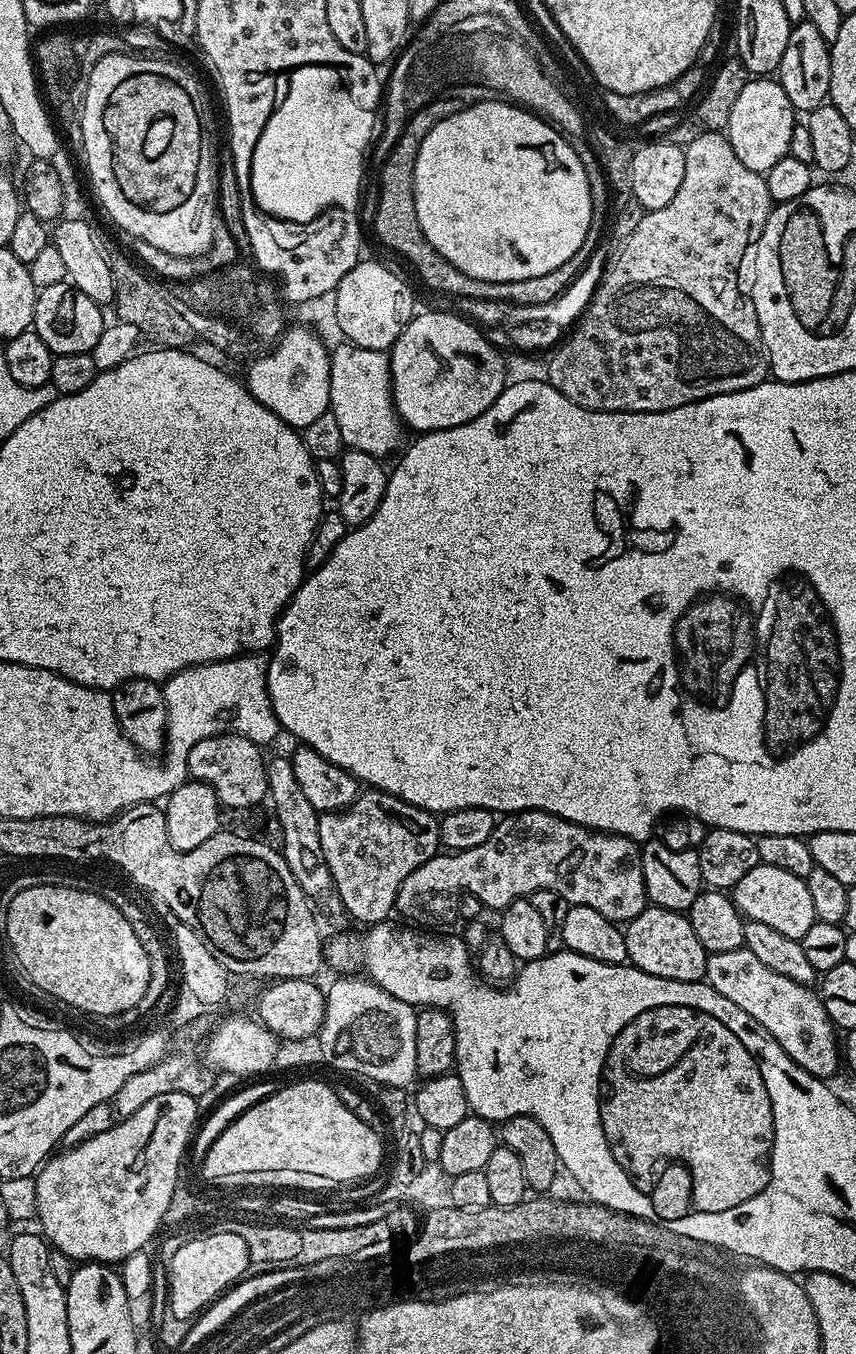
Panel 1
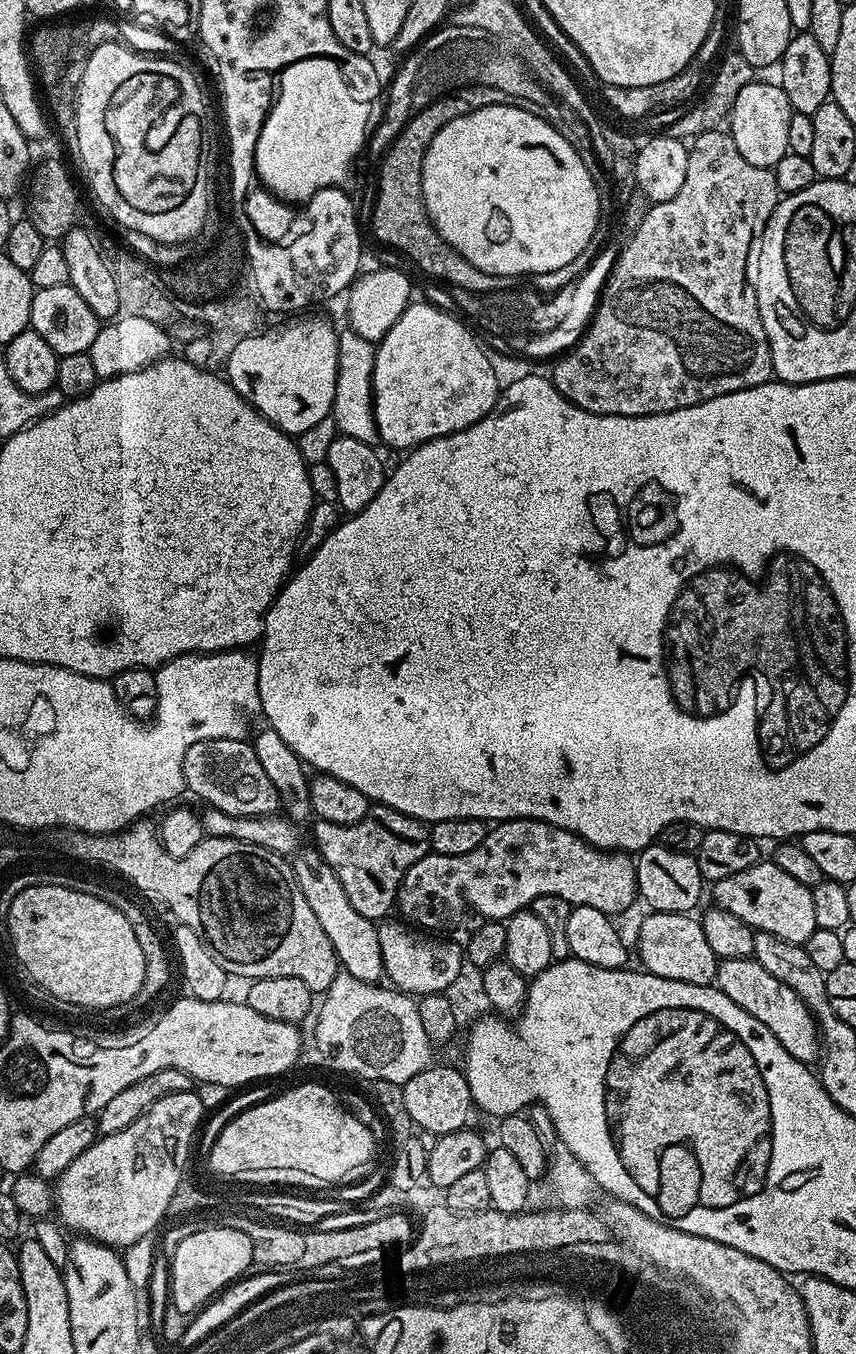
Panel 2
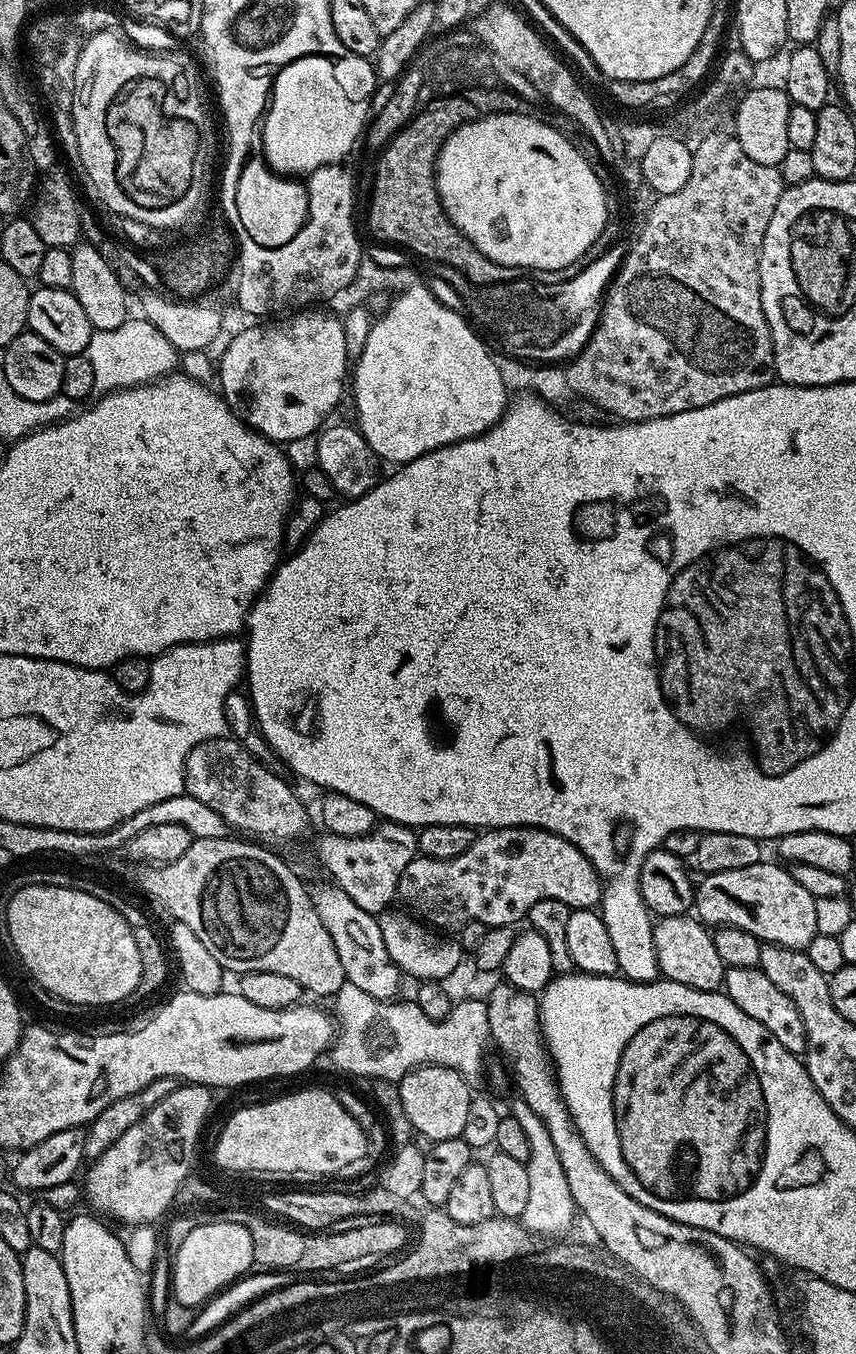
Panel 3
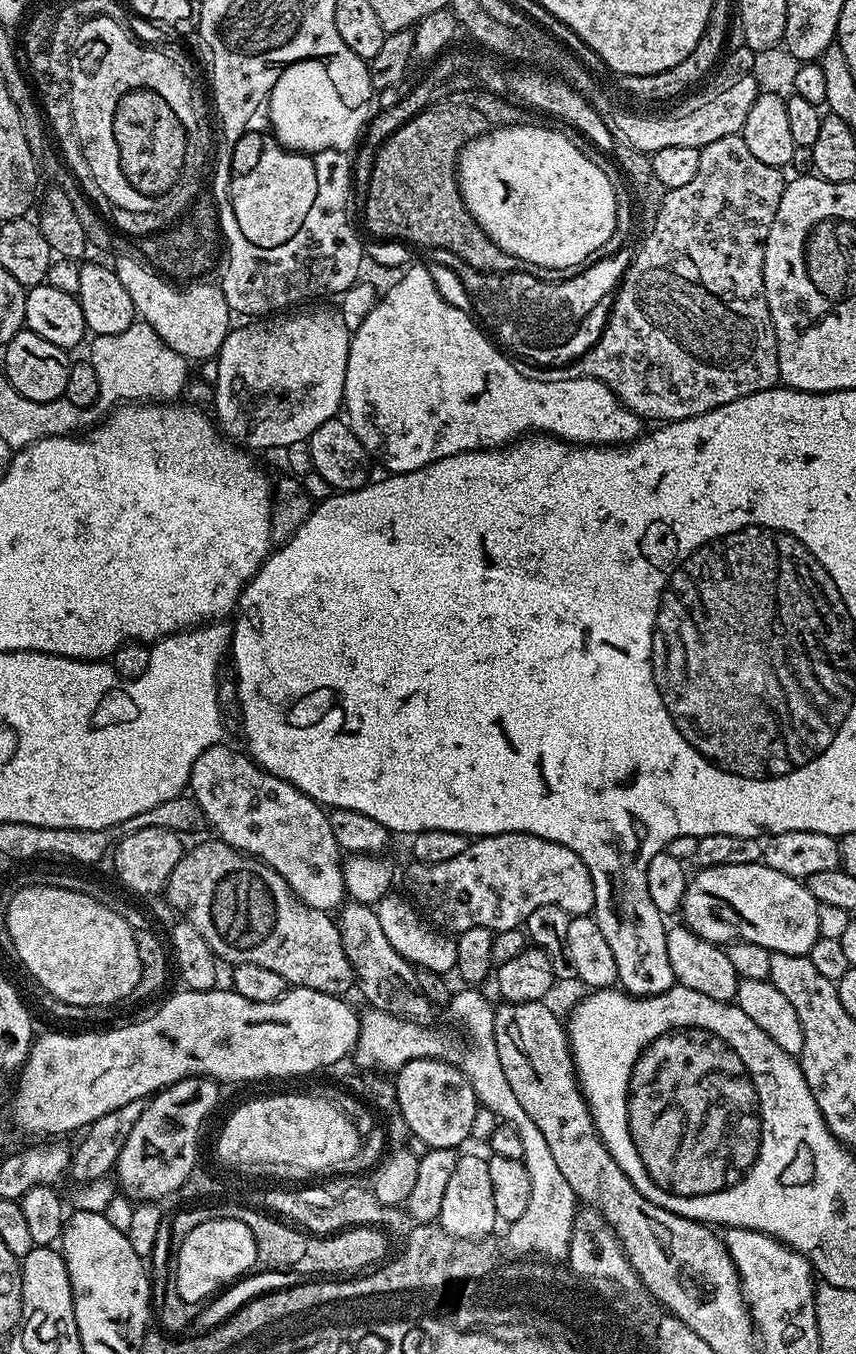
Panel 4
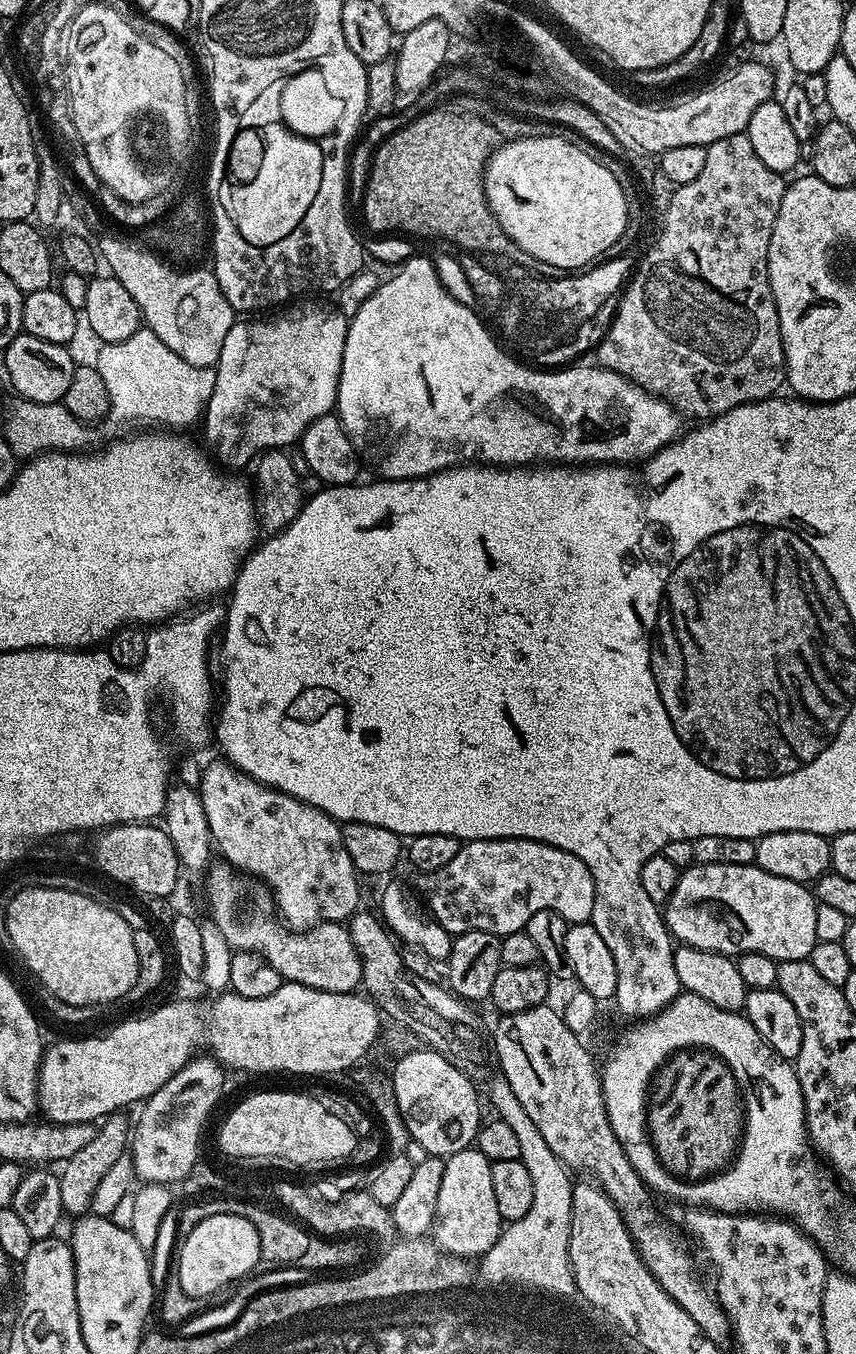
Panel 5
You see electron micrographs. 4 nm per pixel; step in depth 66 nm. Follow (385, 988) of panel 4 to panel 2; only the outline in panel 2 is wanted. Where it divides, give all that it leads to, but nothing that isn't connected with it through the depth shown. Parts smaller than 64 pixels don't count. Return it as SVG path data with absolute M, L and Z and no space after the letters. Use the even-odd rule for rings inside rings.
M315 847L297 851L291 857L292 873L298 882L298 890L306 898L310 910L314 910L314 918L322 922L322 930L326 930L326 938L330 938L332 949L336 952L339 967L354 978L367 984L380 984L385 979L382 962L382 946L378 942L377 925L373 921L362 918L354 906L350 906L350 898L346 898L346 890L342 890L342 882L338 882L338 874L330 870L330 866L316 851Z

